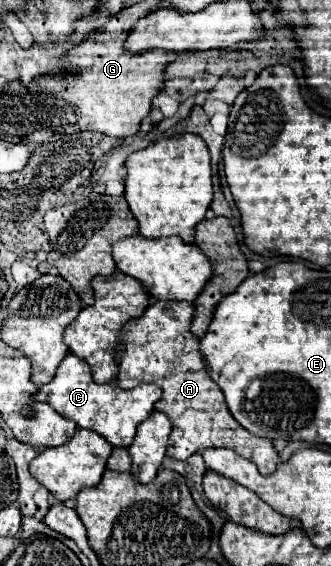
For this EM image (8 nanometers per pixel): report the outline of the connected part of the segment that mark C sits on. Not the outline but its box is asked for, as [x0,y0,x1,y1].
[35,354,161,446]

